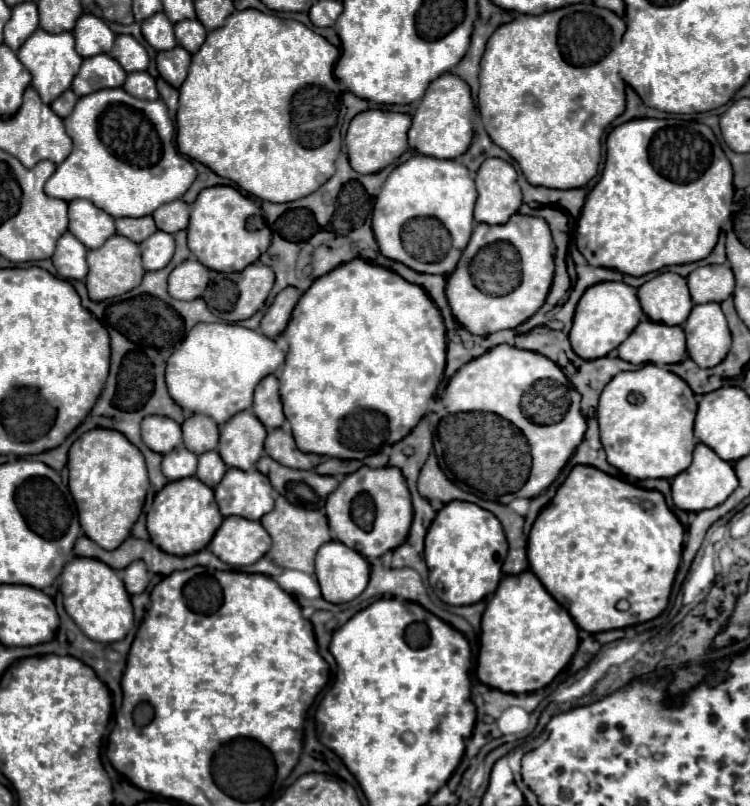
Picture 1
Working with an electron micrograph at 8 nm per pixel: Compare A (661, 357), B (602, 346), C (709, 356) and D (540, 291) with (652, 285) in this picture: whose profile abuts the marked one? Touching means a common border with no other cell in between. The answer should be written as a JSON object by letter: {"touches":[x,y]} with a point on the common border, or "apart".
{"A":{"touches":[663,323]},"B":{"touches":[640,304]},"C":{"touches":[688,315]},"D":"apart"}

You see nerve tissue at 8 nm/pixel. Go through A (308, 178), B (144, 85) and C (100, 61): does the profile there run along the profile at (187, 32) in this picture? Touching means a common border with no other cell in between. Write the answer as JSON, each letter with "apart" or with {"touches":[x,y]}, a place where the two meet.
{"A":{"touches":[201,44]},"B":"apart","C":"apart"}

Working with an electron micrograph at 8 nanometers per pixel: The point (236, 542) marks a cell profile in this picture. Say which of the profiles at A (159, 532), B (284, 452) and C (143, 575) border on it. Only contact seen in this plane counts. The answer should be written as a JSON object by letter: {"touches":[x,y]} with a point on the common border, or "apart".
{"A":{"touches":[214,532]},"B":"apart","C":"apart"}

